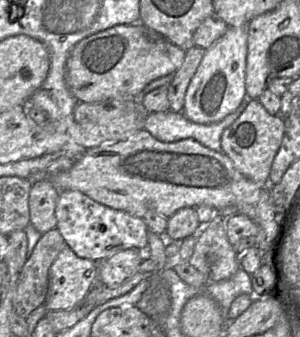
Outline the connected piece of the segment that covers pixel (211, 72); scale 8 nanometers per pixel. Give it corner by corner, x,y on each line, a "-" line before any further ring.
247,25
229,27
226,33
205,51
186,90
182,113
187,119
198,124
219,122
245,100
247,39

